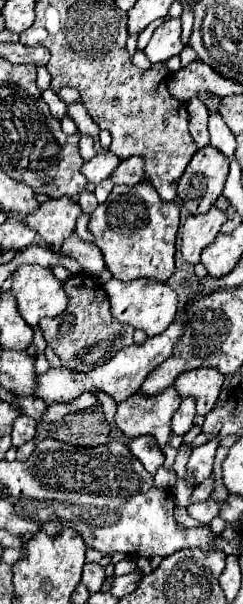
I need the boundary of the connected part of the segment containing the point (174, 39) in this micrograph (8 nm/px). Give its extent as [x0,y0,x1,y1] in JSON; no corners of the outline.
[145,18,185,62]

